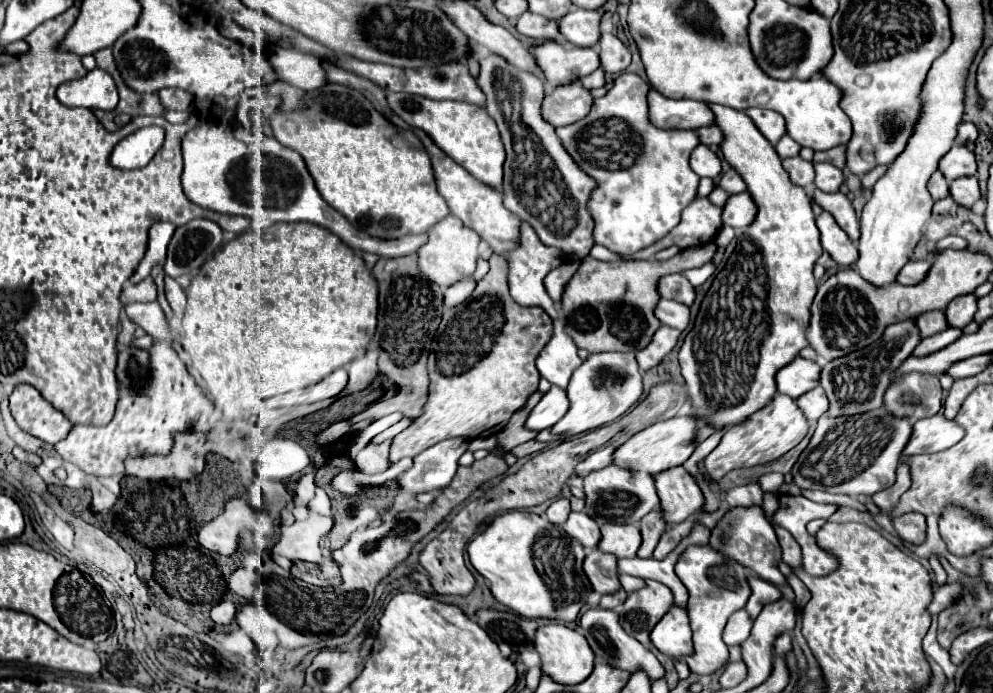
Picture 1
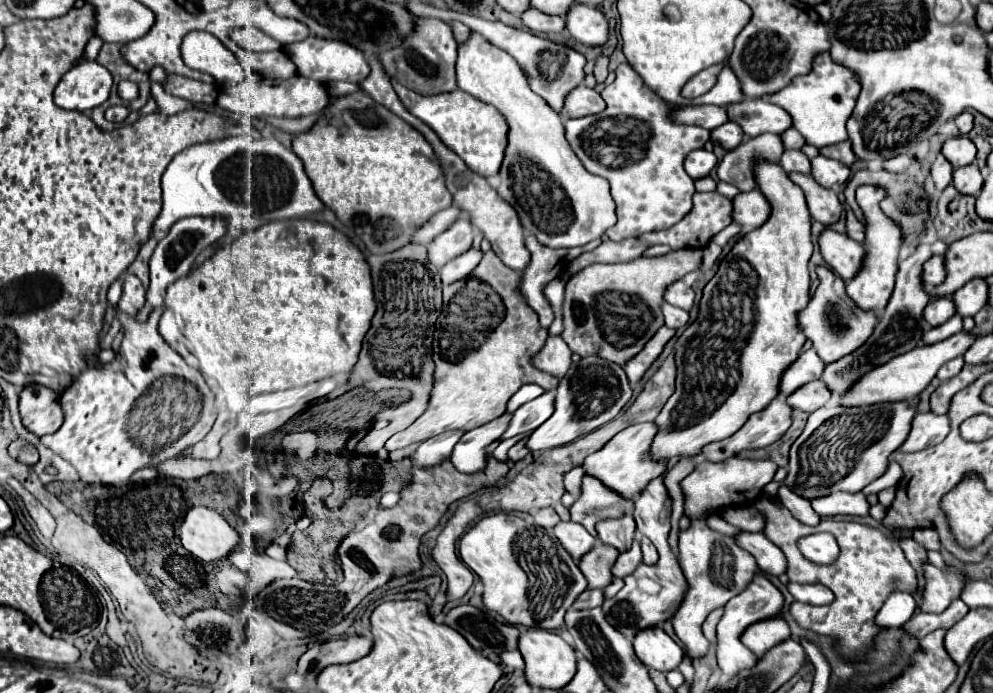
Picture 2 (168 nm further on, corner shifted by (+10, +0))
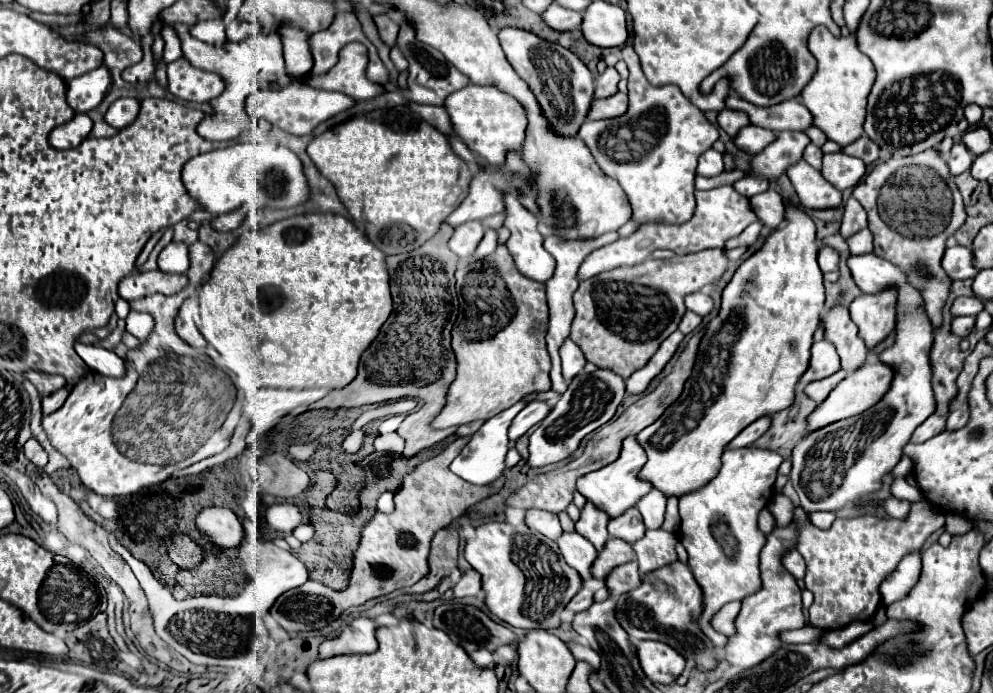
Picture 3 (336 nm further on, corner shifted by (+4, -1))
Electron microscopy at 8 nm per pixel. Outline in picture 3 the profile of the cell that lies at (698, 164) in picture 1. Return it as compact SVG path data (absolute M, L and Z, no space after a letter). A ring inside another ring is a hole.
M708 149L700 161L698 161L698 169L696 173L698 175L704 175L704 177L714 177L714 175L720 175L724 171L722 167L722 153L718 153L716 149Z

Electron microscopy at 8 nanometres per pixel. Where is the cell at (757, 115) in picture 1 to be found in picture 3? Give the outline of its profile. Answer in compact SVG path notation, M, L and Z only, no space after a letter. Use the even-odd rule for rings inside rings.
M730 93L726 107L748 111L748 117L754 125L768 127L770 131L806 131L812 125L812 113L800 99L790 99L776 107L756 107Z

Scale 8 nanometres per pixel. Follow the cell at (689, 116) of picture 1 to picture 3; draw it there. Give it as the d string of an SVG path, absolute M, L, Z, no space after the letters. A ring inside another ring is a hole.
M724 109L718 113L718 125L728 133L728 135L738 135L738 131L746 125L750 125L750 119L744 111L732 111L732 109Z

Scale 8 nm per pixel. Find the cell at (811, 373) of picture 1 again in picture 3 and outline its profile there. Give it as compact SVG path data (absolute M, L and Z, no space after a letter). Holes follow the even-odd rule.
M822 339L822 341L812 345L810 367L802 375L802 379L798 383L798 389L804 389L810 381L818 381L818 379L824 379L824 377L836 373L838 369L840 369L840 357L838 357L834 345L826 339Z

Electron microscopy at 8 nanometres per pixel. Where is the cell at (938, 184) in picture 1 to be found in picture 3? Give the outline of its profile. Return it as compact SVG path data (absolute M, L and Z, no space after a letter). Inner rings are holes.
M956 143L952 147L952 155L948 159L948 167L952 171L952 175L960 175L964 171L968 171L974 163L974 155L968 151L968 147L964 143Z

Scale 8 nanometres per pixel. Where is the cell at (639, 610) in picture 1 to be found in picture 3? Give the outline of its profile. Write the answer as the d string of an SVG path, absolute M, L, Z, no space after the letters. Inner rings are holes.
M676 561L660 571L652 571L642 577L642 585L636 591L624 593L616 603L616 619L632 639L652 639L662 641L676 649L686 661L690 661L698 671L712 671L718 665L714 643L700 631L698 619L702 615L702 589L696 583L688 565ZM662 581L666 591L654 587Z

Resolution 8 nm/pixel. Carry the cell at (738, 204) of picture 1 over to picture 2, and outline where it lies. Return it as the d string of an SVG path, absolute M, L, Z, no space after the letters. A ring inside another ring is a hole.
M758 190L740 192L738 196L732 198L732 222L740 224L744 232L762 226L768 214L770 214L770 206L764 200L762 192Z

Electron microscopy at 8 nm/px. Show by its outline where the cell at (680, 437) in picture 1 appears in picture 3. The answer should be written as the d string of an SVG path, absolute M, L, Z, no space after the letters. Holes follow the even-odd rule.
M628 437L628 439L624 439L622 453L614 463L578 479L578 491L586 497L586 501L590 501L600 511L604 511L610 519L614 519L616 515L622 515L628 507L636 505L638 499L644 497L652 489L652 487L648 487L648 483L636 479L640 467L644 465L644 459L646 459L644 449L636 443L636 437Z

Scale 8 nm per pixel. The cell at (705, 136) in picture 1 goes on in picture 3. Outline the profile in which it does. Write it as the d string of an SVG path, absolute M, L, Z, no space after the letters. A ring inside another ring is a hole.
M748 125L744 127L744 131L740 131L740 135L734 137L734 143L738 149L746 151L746 153L760 153L764 151L770 143L776 141L776 133L764 127L756 127L756 125Z

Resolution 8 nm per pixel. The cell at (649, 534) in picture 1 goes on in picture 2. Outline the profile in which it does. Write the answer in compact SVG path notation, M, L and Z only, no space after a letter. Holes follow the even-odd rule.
M634 540L632 548L628 552L622 552L616 560L616 564L612 566L612 574L618 576L618 578L626 578L628 574L632 574L638 564L642 562L642 550L640 550L640 542Z

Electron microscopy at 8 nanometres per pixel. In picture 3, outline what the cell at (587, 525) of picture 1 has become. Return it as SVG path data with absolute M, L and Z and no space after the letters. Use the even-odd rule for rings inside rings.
M562 533L562 537L558 539L558 547L560 547L564 561L572 569L578 571L582 581L588 581L592 577L590 567L594 559L598 557L596 549L582 535L576 535L576 533Z

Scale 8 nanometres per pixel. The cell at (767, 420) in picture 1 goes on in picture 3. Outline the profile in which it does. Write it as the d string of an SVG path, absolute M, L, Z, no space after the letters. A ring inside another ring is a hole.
M768 417L756 419L754 423L750 423L746 429L742 429L742 431L728 443L728 449L740 449L740 447L752 445L766 429L768 429Z

